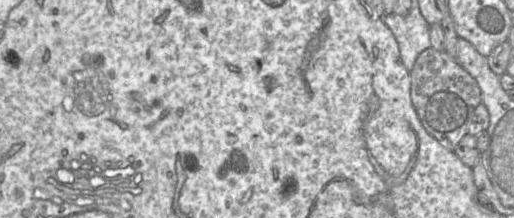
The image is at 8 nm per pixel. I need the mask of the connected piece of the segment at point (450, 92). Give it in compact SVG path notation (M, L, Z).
M431 47L419 54L409 74L411 101L421 124L438 142L453 151L468 134L475 108L482 103L477 81L444 50Z

